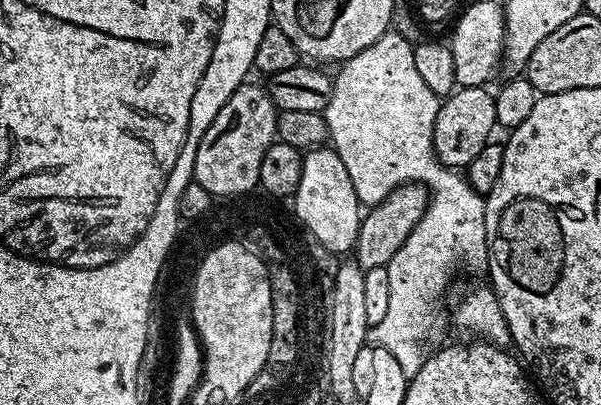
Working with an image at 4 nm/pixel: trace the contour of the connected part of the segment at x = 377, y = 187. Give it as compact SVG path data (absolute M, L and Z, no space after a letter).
M386 32L382 34L376 42L370 47L366 47L362 51L358 51L358 55L354 55L349 61L343 62L341 71L332 82L334 87L334 95L330 95L330 103L324 108L323 117L326 127L328 128L328 141L331 148L336 150L336 154L342 159L342 164L346 167L346 171L350 174L350 183L354 183L354 191L358 195L361 206L371 207L382 203L384 199L392 191L400 185L409 183L419 183L425 186L430 194L428 199L428 209L422 215L422 219L414 227L414 231L404 240L404 245L393 255L388 261L388 274L390 275L390 300L386 302L386 315L376 325L371 326L370 341L373 346L385 348L386 351L394 355L398 363L401 364L402 371L408 379L414 375L418 375L418 371L424 366L426 357L424 353L424 344L431 339L436 333L436 304L440 301L440 296L448 289L448 280L452 277L452 272L455 271L456 265L464 264L468 269L483 270L488 264L488 236L486 235L486 215L484 214L485 198L476 192L476 188L468 181L467 176L463 172L450 169L447 165L440 164L436 159L436 152L432 146L432 132L434 131L434 119L440 110L441 98L434 95L434 91L430 91L430 87L426 87L426 82L423 81L422 75L418 71L417 65L414 63L414 45L413 42L402 39L402 35L394 32Z

